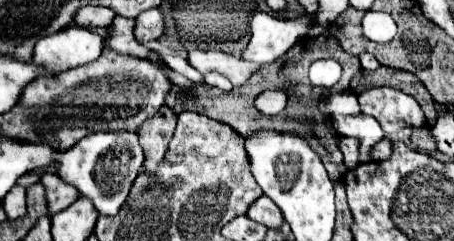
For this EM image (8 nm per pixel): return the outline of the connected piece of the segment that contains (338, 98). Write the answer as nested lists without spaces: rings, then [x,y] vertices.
[[[329,89],[323,93],[323,97],[325,97],[325,103],[321,103],[321,109],[329,115],[359,115],[361,113],[357,95],[351,91],[335,93]]]

